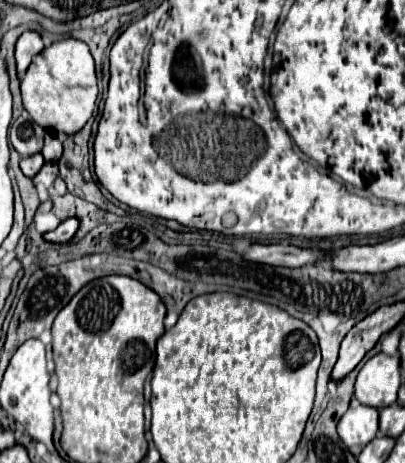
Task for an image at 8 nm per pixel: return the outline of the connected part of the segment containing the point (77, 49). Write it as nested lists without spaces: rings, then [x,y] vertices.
[[[64,38],[44,48],[32,58],[32,64],[20,80],[20,90],[24,108],[34,118],[34,122],[52,132],[74,134],[74,130],[80,130],[88,122],[98,98],[94,58],[90,48],[86,42],[76,38]]]

